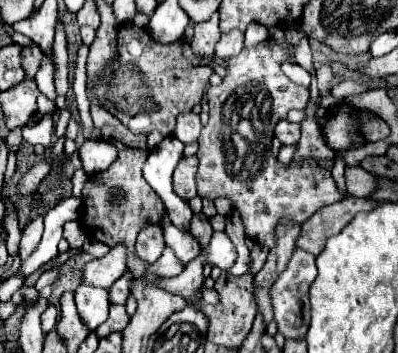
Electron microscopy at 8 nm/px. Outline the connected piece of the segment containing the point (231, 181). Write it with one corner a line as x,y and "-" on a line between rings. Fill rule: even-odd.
268,39
256,47
242,49
240,55
234,59
228,59
228,75
218,87
208,89
208,105
210,105
210,121
200,131
200,149
198,159
200,167
196,173
196,187
198,195
206,199
216,197
228,197
232,207
240,213
244,231
250,239
256,243
265,245
269,249
276,245
276,225
284,219
294,223
304,223
314,211
318,211
324,205
332,205
340,199
344,199
344,193
336,187
336,181
332,179
330,169
324,169
316,159
304,159
300,163
290,161
288,165
282,165
272,155
272,137
274,127
280,119
286,119
290,109
304,109
310,93
308,87
292,83
280,69
282,61
288,61
286,51
278,45
278,41

